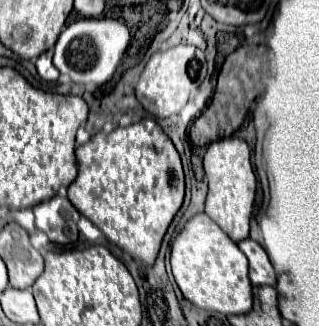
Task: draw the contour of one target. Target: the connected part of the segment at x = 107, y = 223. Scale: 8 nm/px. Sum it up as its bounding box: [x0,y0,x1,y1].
[68,118,184,266]

